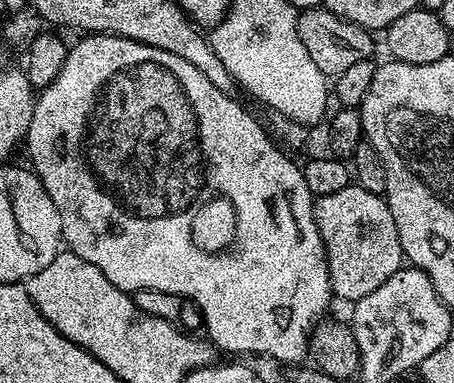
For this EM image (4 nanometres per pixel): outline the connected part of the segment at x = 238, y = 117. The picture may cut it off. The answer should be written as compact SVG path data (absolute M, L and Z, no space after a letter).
M84 34L79 38L81 40L76 45L73 43L69 47L66 62L62 62L62 70L58 70L58 78L54 78L50 87L39 89L26 137L28 156L32 159L31 171L36 173L42 186L46 186L50 202L58 206L58 214L62 218L63 243L67 251L98 266L98 270L102 270L102 274L106 274L114 286L126 293L149 288L194 301L204 316L207 339L221 353L249 352L252 356L281 360L287 366L299 365L303 361L300 359L309 355L312 329L327 313L324 311L328 303L334 300L326 250L314 222L314 198L306 186L303 167L299 163L295 164L283 152L285 149L274 143L266 128L264 133L263 126L235 100L235 95L215 88L200 71L190 66L190 62L166 50L128 40L125 36Z

